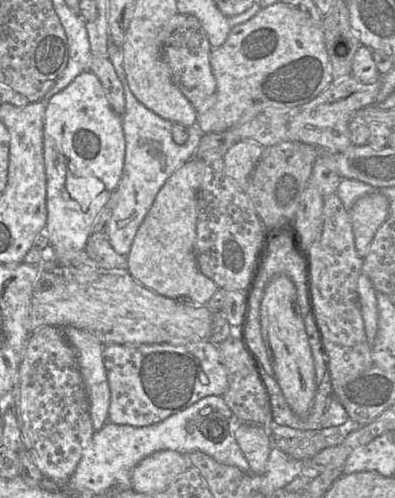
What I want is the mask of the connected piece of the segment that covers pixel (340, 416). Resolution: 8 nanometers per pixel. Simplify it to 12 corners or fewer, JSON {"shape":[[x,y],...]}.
{"shape":[[328,370],[316,386],[306,417],[287,426],[316,430],[349,418],[337,399]]}

